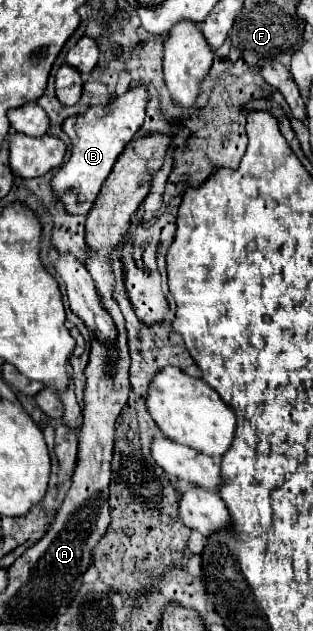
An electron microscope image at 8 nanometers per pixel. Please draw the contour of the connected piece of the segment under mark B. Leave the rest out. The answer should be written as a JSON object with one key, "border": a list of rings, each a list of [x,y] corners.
{"border":[[[140,86],[118,96],[104,108],[88,108],[84,114],[70,116],[68,120],[64,120],[62,130],[68,134],[72,142],[70,156],[52,176],[50,188],[54,190],[56,198],[62,202],[68,214],[88,214],[92,202],[96,200],[96,194],[100,192],[102,182],[112,172],[118,156],[122,154],[126,144],[138,134],[144,122],[146,102],[148,102],[146,90]]]}

